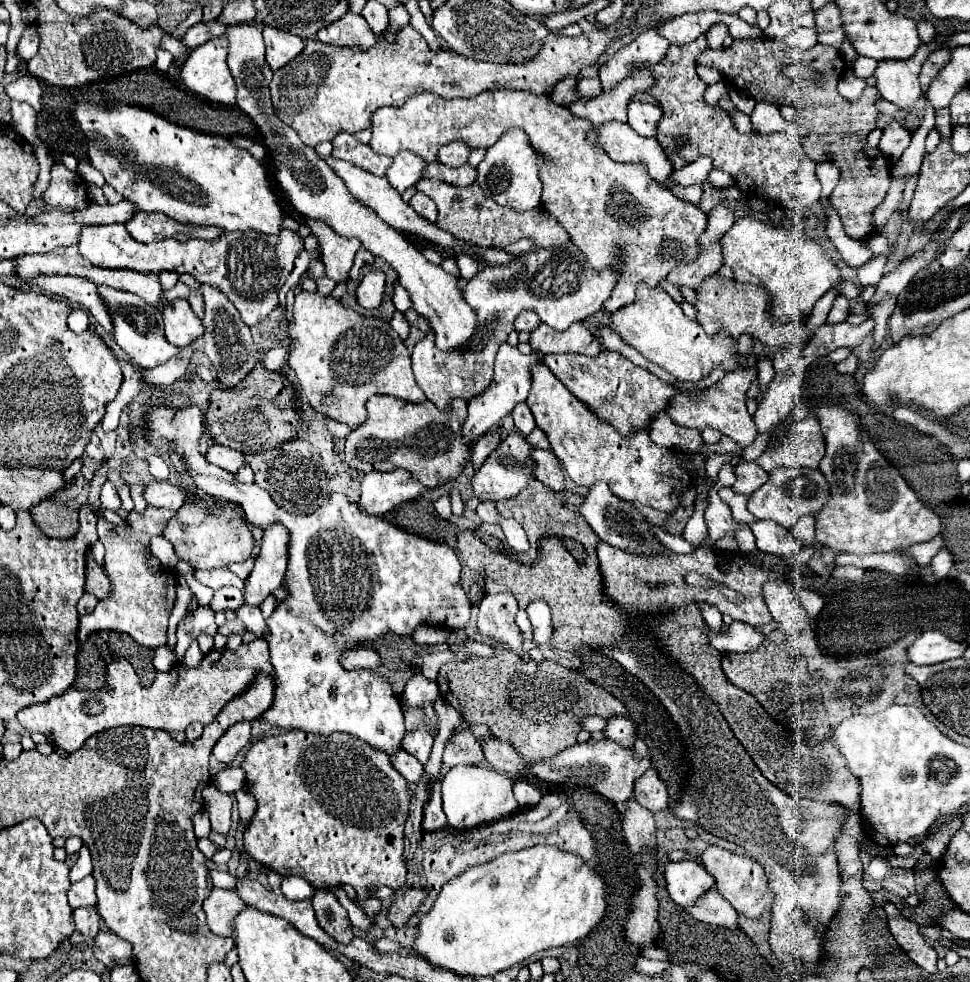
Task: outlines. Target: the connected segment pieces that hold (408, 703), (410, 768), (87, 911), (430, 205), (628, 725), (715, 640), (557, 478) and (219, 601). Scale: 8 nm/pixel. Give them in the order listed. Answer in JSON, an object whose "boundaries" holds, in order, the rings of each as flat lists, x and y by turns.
{"boundaries":[[[415,674,407,684,405,684,405,690,399,698,399,704,401,708,405,710,411,710,411,708,425,708,427,704,433,704,433,700,437,700,439,696,439,690,437,690,437,684,435,682,429,682,425,680,423,674]],[[399,748,399,750,393,752,393,754,389,754,389,760,391,760,393,768,395,768,409,784,415,784,415,782,421,778,421,774,423,774,423,766,421,766,411,754,403,752,403,748]],[[81,906,73,912,73,920,75,920,75,926,81,934,85,936,97,936,97,932,101,930,101,916,97,914,97,908,95,906]],[[417,192,417,194,409,200,409,204,413,206,413,210,415,210,419,216,423,216,423,218,429,220,429,222,435,222,435,218,437,218,437,206,435,206,435,202,433,202,429,196]],[[611,716,607,718,607,726,603,730,607,740,615,740,621,744,629,744,633,746,633,734,635,734,635,724,629,718,621,718,621,716]],[[733,622,727,632,705,632,709,638,709,644,717,648,721,654,727,652,753,652,761,642,763,634,755,632,753,626,745,622]],[[535,450,533,460,537,462,537,480,543,482,549,490,553,492,563,492,565,490,565,474,563,468,553,454,553,450]],[[227,586,227,588,217,590,209,606,211,606,215,612,225,610,225,608,237,610,237,608,241,606,241,590,239,590,239,588,233,588,233,586]]]}

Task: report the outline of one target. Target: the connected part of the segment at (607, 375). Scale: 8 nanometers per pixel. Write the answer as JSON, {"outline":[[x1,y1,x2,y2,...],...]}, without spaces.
{"outline":[[603,350,601,356,583,356,583,354,549,354,543,358,543,364,589,408,593,408,603,420,611,422,619,432,633,432,637,428,649,428,651,416,659,410,665,410,669,398,675,390,655,374,643,370,629,362,623,354,615,350]]}

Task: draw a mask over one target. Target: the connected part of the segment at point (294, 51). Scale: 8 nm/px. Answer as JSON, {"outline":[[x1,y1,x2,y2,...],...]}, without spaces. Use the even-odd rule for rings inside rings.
{"outline":[[263,28,263,38,267,46,267,64,271,70,279,70,305,48,301,38,293,36,291,32,277,32,275,28]]}

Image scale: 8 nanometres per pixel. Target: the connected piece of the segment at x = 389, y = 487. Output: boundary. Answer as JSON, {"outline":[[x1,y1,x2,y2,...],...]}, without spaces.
{"outline":[[393,470,393,472,369,472,361,482,361,498,359,506,369,514,383,516,393,506,415,500,429,492,417,478,411,476,407,470]]}

